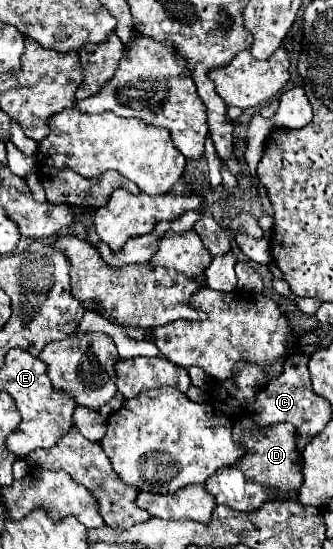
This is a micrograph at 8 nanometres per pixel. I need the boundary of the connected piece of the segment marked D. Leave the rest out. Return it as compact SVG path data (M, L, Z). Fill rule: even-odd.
M251 417L234 421L234 439L246 449L246 455L232 467L218 469L208 481L206 491L214 495L218 505L228 505L238 511L256 511L260 505L274 500L278 492L296 494L302 485L302 455L296 445L298 433L290 423L258 427Z

